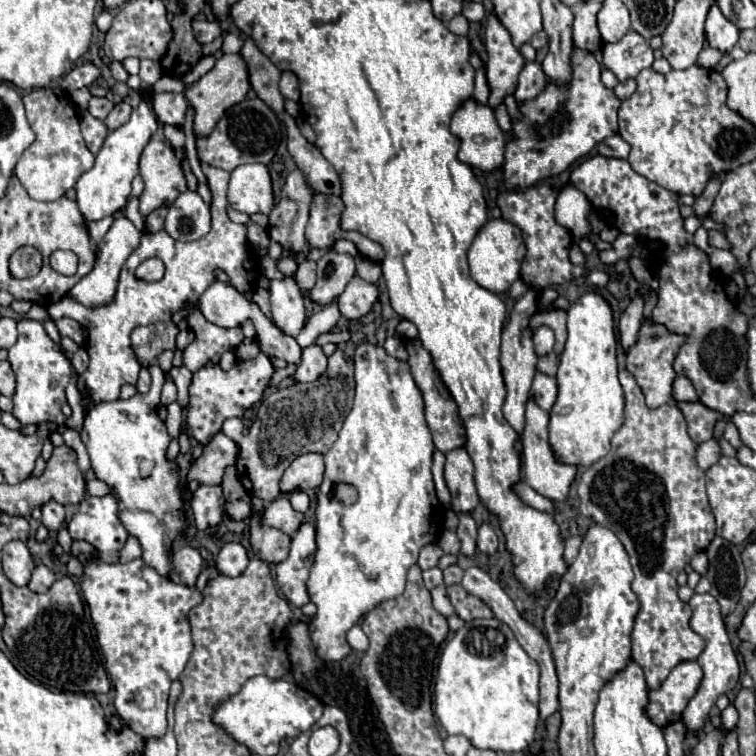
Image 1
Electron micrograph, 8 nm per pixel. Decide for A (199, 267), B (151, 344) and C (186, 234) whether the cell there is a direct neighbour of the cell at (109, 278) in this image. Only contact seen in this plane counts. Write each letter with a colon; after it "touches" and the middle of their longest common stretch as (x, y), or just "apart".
A: touches (116, 286)
B: apart
C: apart

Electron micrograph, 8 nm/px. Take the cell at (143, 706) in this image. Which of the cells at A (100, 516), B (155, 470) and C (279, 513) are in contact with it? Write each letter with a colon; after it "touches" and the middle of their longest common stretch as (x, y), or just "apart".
A: touches (106, 561)
B: touches (154, 570)
C: apart

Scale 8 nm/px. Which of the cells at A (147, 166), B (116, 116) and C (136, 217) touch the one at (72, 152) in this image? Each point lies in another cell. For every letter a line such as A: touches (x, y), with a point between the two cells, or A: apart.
A: apart
B: apart
C: apart

